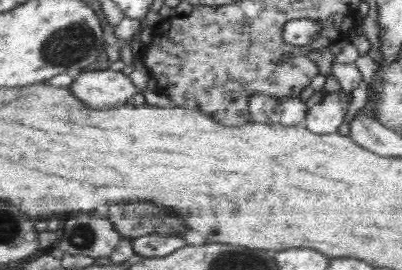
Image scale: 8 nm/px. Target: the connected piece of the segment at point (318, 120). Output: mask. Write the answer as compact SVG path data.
M343 89L341 92L324 92L323 100L307 110L305 128L320 135L336 132L348 111L349 97L352 93L346 96Z

